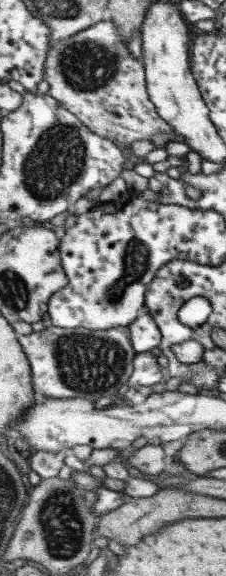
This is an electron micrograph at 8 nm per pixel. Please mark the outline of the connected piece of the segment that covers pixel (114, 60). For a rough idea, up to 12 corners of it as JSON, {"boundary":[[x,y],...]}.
{"boundary":[[108,18],[56,41],[49,94],[124,149],[176,133]]}

